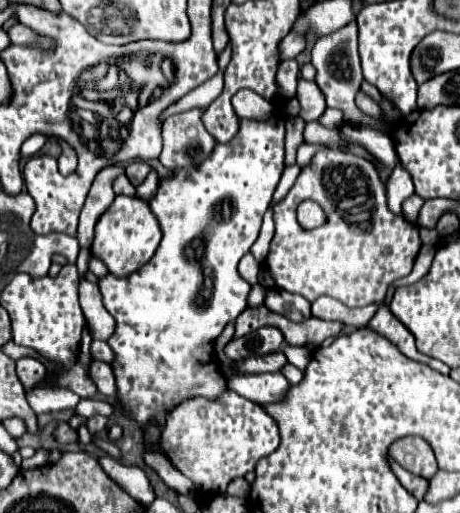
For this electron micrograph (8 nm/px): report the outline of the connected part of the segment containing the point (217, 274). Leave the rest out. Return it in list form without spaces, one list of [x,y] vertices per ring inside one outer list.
[[[242,119],[240,121],[240,131],[238,135],[230,141],[230,143],[224,143],[224,145],[216,145],[212,155],[200,165],[200,167],[184,167],[184,169],[176,169],[172,177],[168,179],[162,179],[160,181],[160,187],[158,187],[158,193],[148,201],[150,203],[150,209],[152,213],[156,215],[158,223],[160,223],[160,229],[162,229],[162,241],[154,253],[154,257],[144,265],[140,267],[136,273],[132,273],[130,277],[114,277],[114,275],[106,275],[100,279],[100,291],[102,291],[102,297],[104,297],[104,307],[108,309],[108,313],[116,319],[116,331],[114,335],[108,339],[108,345],[112,347],[112,351],[116,353],[116,359],[112,363],[114,367],[114,375],[116,375],[116,385],[118,385],[118,397],[122,401],[122,405],[126,407],[126,411],[140,423],[140,427],[144,423],[148,423],[152,417],[158,419],[158,423],[164,427],[164,421],[166,421],[166,415],[176,407],[180,405],[182,401],[190,399],[190,397],[208,397],[208,399],[216,399],[220,397],[228,385],[224,381],[224,377],[220,375],[220,361],[216,359],[214,355],[214,341],[216,337],[222,333],[224,325],[234,321],[246,307],[246,297],[248,297],[248,291],[250,291],[250,283],[244,281],[240,275],[238,275],[238,261],[242,259],[242,255],[246,255],[250,251],[250,247],[254,245],[254,241],[258,239],[258,233],[260,233],[260,225],[262,225],[262,217],[272,201],[272,193],[280,181],[280,175],[284,171],[284,119],[266,119],[266,121],[250,121],[250,119]]]

